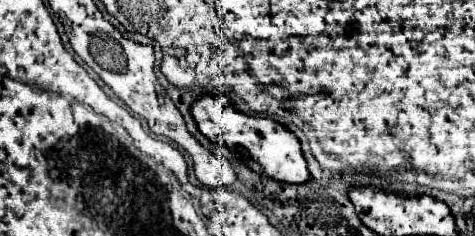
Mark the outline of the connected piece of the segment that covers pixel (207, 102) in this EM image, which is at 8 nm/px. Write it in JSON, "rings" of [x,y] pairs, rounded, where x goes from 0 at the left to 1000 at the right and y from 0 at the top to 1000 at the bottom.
{"rings":[[[425,407],[408,432],[404,492],[417,525],[417,551],[438,593],[476,610],[497,653],[497,669],[539,737],[598,780],[653,771],[653,729],[632,636],[632,593],[615,559],[606,559],[602,534],[564,500],[505,483],[501,466],[493,466],[488,432],[476,407]]]}

